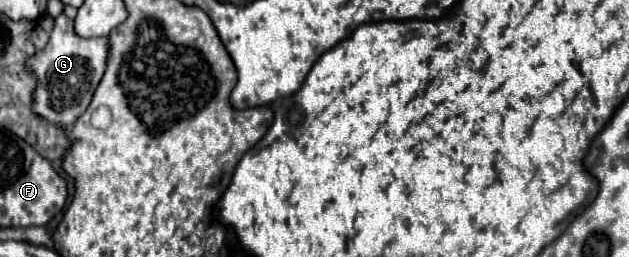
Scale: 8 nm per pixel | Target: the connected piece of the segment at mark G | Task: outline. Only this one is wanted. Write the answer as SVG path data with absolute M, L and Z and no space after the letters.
M57 16L49 44L27 60L27 70L35 74L37 86L33 92L31 110L61 130L67 130L89 106L93 92L103 76L107 62L107 38L81 38L73 32L73 20Z

